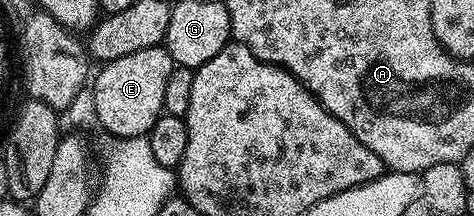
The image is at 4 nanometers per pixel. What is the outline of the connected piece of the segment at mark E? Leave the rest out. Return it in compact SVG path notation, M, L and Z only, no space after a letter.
M161 45L123 55L123 59L106 61L91 81L95 111L93 117L113 139L144 137L163 115L163 90L167 75L175 68L171 55Z

